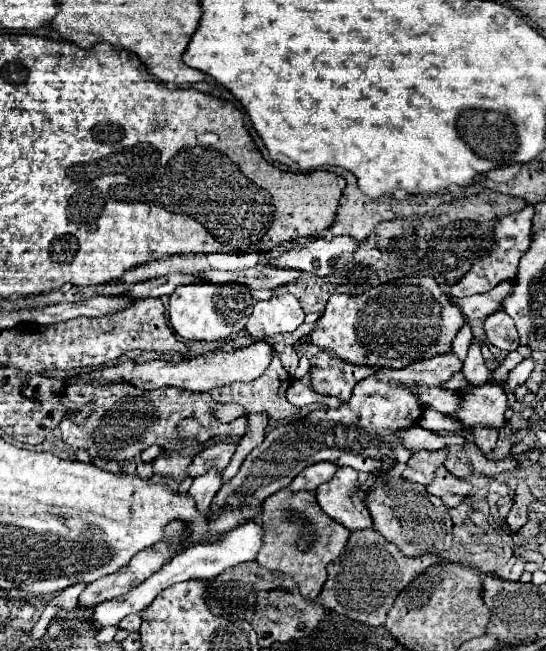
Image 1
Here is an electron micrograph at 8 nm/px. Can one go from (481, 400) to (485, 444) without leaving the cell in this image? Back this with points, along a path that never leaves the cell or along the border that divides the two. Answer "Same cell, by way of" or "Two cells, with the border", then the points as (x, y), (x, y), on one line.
Two cells, with the border (472, 428), (478, 426), (485, 426), (494, 427), (498, 430)

